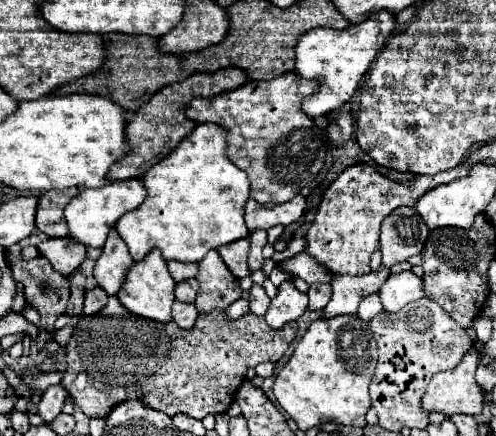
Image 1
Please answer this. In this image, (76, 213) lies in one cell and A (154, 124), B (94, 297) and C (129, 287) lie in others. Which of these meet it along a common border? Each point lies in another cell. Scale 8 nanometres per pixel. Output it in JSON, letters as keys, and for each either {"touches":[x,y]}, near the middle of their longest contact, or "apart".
{"A":{"touches":[125,178]},"B":"apart","C":"apart"}

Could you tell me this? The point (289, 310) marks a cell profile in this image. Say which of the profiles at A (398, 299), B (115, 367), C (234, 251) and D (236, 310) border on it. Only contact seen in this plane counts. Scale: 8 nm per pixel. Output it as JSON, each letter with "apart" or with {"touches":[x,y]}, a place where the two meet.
{"A":"apart","B":{"touches":[276,327]},"C":"apart","D":"apart"}

